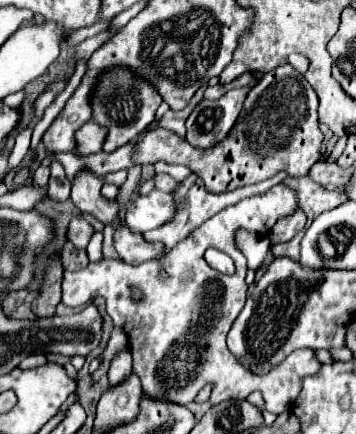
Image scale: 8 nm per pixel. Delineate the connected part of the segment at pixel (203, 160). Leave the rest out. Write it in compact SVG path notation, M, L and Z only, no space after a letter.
M281 65L281 67L275 67L273 71L269 71L267 75L263 75L263 79L249 91L249 95L245 99L245 107L243 107L235 127L231 129L227 139L219 141L215 147L211 147L207 151L193 149L185 139L177 137L175 133L171 133L163 127L157 127L145 135L145 141L141 141L141 145L135 153L135 161L143 165L143 163L157 163L161 159L165 163L187 165L197 177L203 179L205 187L211 193L221 193L221 191L225 193L225 191L233 191L237 187L261 183L269 177L275 177L275 173L279 173L279 171L285 171L289 177L303 177L309 173L311 165L319 159L319 145L323 141L323 135L317 125L317 107L319 107L317 93L307 83L307 79L291 65Z

